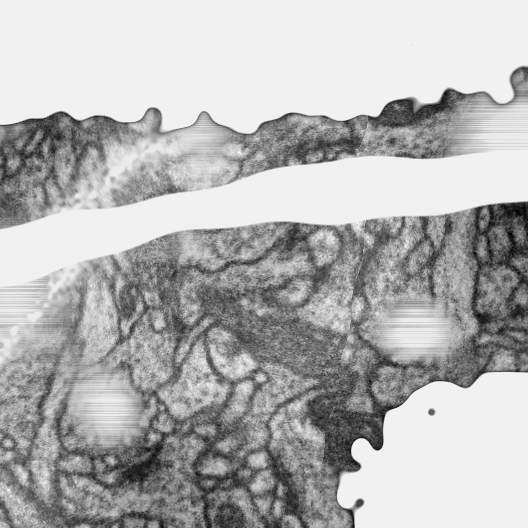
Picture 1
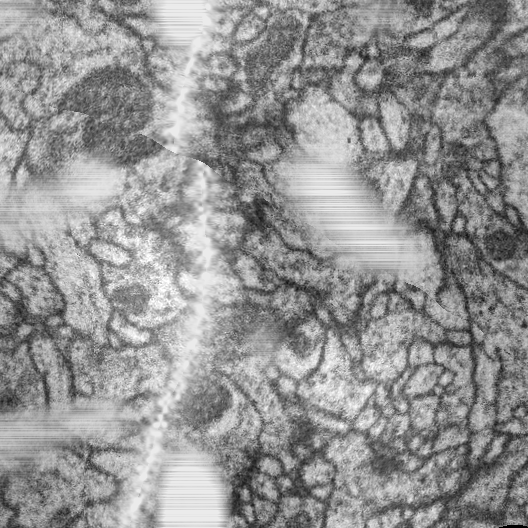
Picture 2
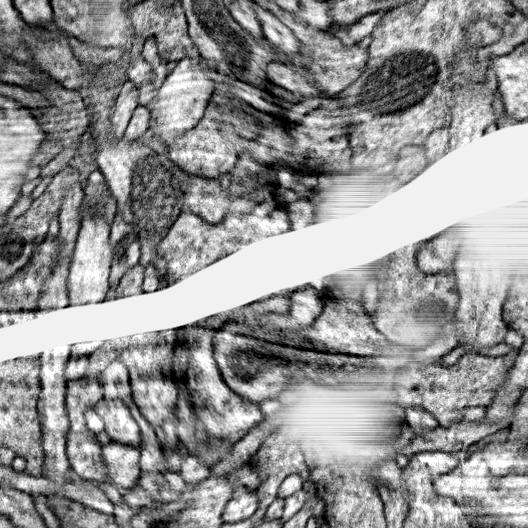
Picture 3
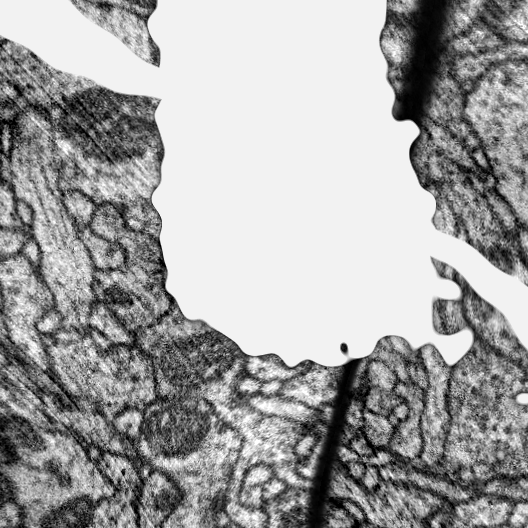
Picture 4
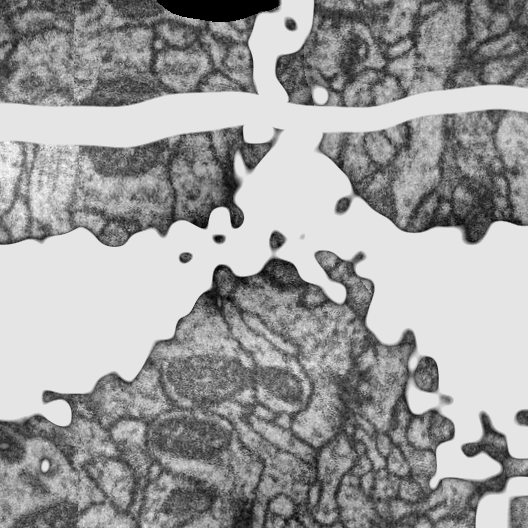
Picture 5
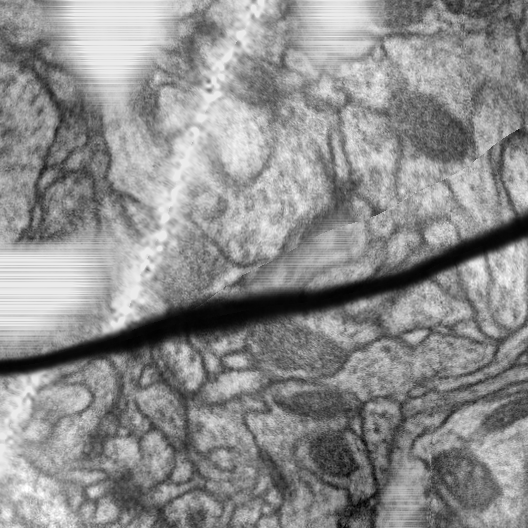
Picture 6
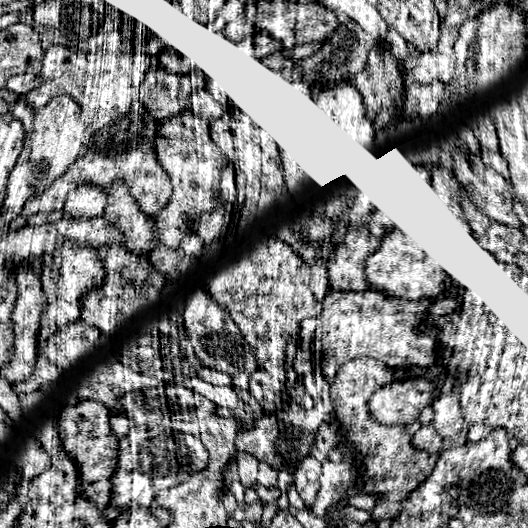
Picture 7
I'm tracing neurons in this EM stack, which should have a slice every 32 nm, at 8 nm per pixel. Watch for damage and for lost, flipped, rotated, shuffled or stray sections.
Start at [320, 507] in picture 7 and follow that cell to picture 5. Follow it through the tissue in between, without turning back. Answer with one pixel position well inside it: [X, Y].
[388, 489]

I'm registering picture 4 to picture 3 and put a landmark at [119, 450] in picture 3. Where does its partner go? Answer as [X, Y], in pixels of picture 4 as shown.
[379, 420]

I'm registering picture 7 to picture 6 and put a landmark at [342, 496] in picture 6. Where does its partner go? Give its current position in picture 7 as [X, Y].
[162, 496]

